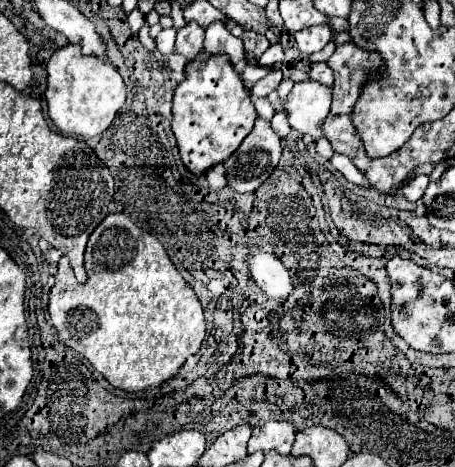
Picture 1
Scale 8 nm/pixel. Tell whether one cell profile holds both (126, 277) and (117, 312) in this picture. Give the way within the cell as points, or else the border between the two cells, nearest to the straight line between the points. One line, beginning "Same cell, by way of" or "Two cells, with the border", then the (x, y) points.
Same cell, by way of (128, 295)

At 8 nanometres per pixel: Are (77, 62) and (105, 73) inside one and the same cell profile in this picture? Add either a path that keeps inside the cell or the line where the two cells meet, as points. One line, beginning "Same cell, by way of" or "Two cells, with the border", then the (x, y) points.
Same cell, by way of (91, 73)

